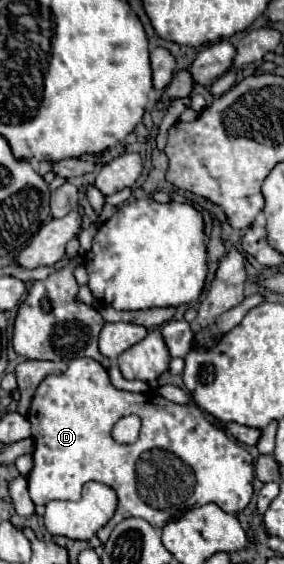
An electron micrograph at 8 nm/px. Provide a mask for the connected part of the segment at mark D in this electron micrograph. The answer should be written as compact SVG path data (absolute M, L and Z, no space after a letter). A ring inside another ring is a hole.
M93 359L71 361L67 371L59 375L49 375L37 387L31 409L29 423L33 433L33 469L29 473L29 495L35 505L47 505L53 499L77 501L81 487L87 481L99 481L109 485L117 497L119 505L113 519L97 531L101 543L107 541L109 533L117 523L129 517L141 517L149 521L155 529L161 529L167 521L183 517L189 509L205 503L219 505L225 513L237 513L245 509L253 497L253 459L237 441L225 435L211 419L195 405L177 405L163 399L157 393L129 393L119 391L111 385L105 367ZM125 415L137 415L141 419L141 433L135 443L121 445L113 439L113 425Z

